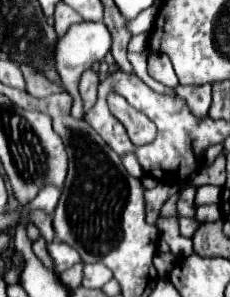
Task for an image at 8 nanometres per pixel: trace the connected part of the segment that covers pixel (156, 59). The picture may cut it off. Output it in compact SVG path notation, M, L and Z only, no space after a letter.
M153 52L149 56L149 76L163 82L169 88L175 88L179 84L177 74L175 74L173 64L171 64L171 58L167 54L161 54L161 52Z

